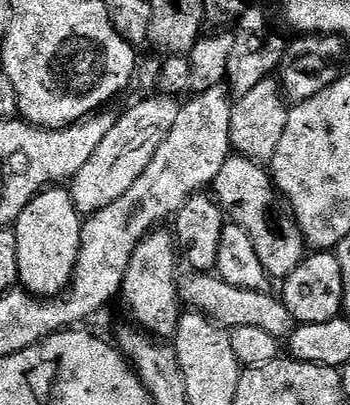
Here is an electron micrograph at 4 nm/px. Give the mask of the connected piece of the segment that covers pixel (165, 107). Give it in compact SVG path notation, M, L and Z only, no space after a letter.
M163 94L159 98L149 98L121 114L115 126L107 132L107 136L99 142L95 152L71 180L69 198L76 211L90 216L119 199L143 172L165 132L173 127L180 110L179 100Z

